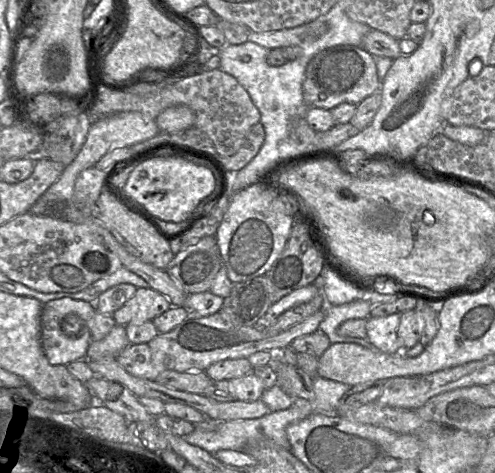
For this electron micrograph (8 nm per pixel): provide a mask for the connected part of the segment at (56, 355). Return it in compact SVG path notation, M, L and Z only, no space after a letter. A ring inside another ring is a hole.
M69 298L53 300L43 305L41 315L41 345L52 365L67 365L86 358L92 341L89 321L96 313L95 303Z

